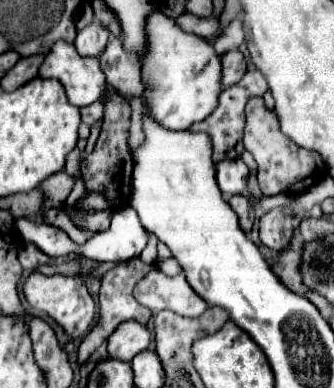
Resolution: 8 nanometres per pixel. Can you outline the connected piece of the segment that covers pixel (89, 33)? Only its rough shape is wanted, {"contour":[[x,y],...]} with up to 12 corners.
{"contour":[[100,22],[78,30],[74,46],[80,56],[98,56],[110,30]]}

